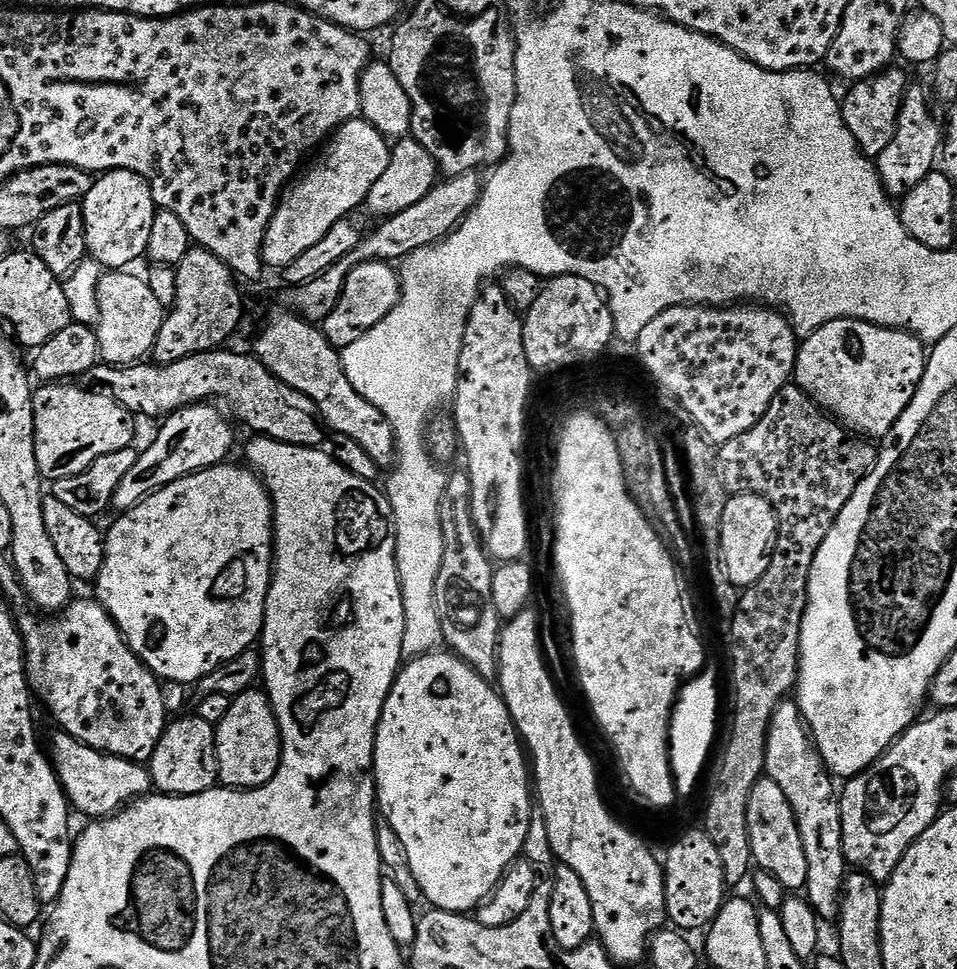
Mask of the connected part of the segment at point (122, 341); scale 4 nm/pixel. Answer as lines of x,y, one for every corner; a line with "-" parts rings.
112,270
99,280
100,321
95,329
101,361
129,367
143,361
152,351
166,310
151,293
148,282
126,270

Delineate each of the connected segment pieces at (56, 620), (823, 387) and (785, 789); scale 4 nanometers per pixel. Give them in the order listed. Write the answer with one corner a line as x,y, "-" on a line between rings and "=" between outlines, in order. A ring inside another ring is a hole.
73,599
63,612
20,616
18,627
24,640
24,666
28,683
42,703
48,707
63,731
78,742
99,752
144,764
152,759
154,750
170,723
168,708
164,705
161,681
130,650
126,638
118,630
114,618
95,599
=
835,320
803,337
796,353
794,383
849,432
861,438
883,438
894,422
898,422
906,406
910,406
916,387
924,376
925,363
926,345
910,332
880,328
865,320
=
785,698
770,718
764,770
767,779
778,782
782,794
786,794
786,802
790,802
790,810
794,810
798,822
798,834
802,834
802,850
806,850
808,867
803,886
806,899
821,921
835,921
840,915
844,878
850,871
842,846
840,792
837,781
824,765
795,699

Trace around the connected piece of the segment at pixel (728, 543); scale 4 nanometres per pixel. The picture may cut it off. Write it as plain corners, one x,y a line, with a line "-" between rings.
737,492
729,495
726,511
722,514
719,559
722,561
730,582
741,590
748,588
768,569
769,553
776,543
776,511
764,497
753,492

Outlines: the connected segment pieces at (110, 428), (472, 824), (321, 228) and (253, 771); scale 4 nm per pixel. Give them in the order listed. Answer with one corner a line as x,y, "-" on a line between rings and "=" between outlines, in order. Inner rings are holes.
72,382
45,383
32,393
34,450
41,477
48,482
82,474
102,454
114,454
114,450
134,444
137,417
114,402
114,398
74,385
=
451,650
427,652
424,656
409,659
401,667
384,703
376,727
376,749
372,770
376,774
379,815
391,826
394,834
402,838
402,846
406,846
406,858
410,858
410,870
414,870
414,878
418,878
418,886
422,886
425,901
433,909
442,912
468,914
479,908
500,885
501,876
523,853
520,851
523,850
524,843
528,840
528,831
532,828
532,808
534,812
534,792
530,787
530,764
526,759
526,748
520,733
516,731
516,724
512,721
504,697
489,681
482,679
465,660
461,660
=
362,118
348,120
336,129
320,154
316,165
308,173
305,171
280,197
276,213
272,215
264,239
264,263
269,269
282,270
290,266
294,258
302,258
310,246
322,242
334,222
351,217
352,211
367,201
374,182
386,174
386,166
392,161
389,141
=
249,690
241,696
232,697
226,718
222,718
222,722
216,725
216,745
220,784
223,787
237,790
261,788
274,778
274,774
280,769
282,729
276,721
267,692

